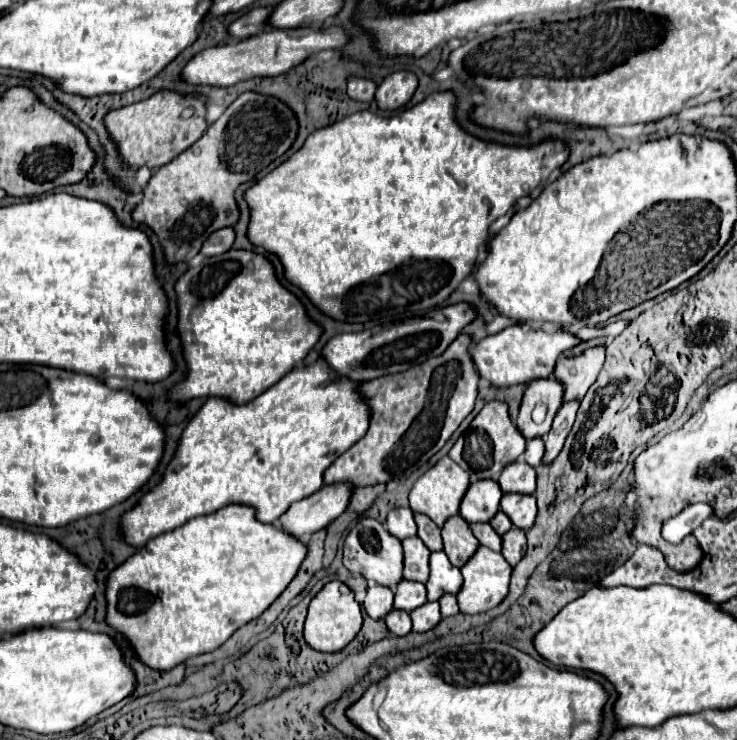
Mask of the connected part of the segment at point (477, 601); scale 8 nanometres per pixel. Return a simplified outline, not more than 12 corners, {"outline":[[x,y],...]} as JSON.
{"outline":[[486,546],[460,568],[462,614],[506,598],[512,566]]}

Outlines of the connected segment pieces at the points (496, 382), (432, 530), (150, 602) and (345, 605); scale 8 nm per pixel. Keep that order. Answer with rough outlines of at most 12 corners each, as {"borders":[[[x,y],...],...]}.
{"borders":[[[518,324],[472,346],[492,386],[548,378],[580,340]],[[414,512],[418,536],[428,550],[442,550],[440,528]],[[250,506],[188,520],[106,580],[158,672],[222,646],[306,558]],[[332,580],[310,602],[306,642],[340,652],[362,626],[362,608]]]}

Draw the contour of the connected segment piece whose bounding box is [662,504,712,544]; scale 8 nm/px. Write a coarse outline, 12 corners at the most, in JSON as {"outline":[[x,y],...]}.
{"outline":[[708,504],[686,506],[662,524],[662,538],[678,544],[710,516]]}

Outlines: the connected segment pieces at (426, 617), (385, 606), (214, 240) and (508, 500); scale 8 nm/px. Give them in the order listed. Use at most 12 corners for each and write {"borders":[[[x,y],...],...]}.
{"borders":[[[436,602],[410,612],[412,630],[426,632],[440,622],[440,606]],[[378,584],[368,586],[366,614],[374,620],[392,610],[394,592]],[[232,228],[216,230],[202,244],[200,254],[216,256],[230,250]],[[504,494],[500,510],[520,530],[538,512],[532,494]]]}

